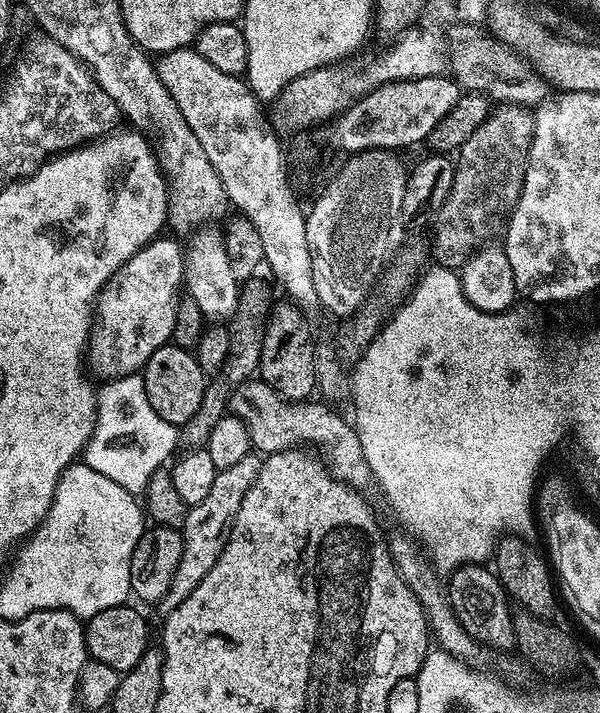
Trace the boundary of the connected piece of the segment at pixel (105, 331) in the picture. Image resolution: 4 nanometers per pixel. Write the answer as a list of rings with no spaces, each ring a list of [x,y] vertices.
[[[157,238],[151,240],[144,248],[139,248],[127,262],[123,264],[119,270],[114,273],[108,281],[104,283],[108,287],[108,292],[103,289],[100,293],[104,296],[103,310],[106,311],[104,315],[104,321],[102,321],[102,330],[100,331],[100,340],[98,342],[98,349],[96,352],[104,352],[104,372],[124,372],[128,376],[128,368],[133,368],[136,373],[141,370],[136,367],[136,364],[140,365],[143,369],[140,360],[146,362],[150,358],[150,354],[154,354],[154,350],[158,350],[163,344],[169,343],[172,339],[172,331],[174,330],[175,314],[177,308],[178,294],[176,290],[184,284],[184,252],[182,251],[182,244],[179,239],[171,238],[172,240],[164,240],[165,238]]]

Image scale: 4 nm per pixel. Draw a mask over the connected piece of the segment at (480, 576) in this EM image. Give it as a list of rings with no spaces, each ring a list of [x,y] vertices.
[[[463,564],[451,573],[449,580],[452,581],[446,584],[446,597],[466,634],[477,645],[485,644],[496,652],[511,653],[516,646],[512,621],[514,608],[495,571],[484,564]]]

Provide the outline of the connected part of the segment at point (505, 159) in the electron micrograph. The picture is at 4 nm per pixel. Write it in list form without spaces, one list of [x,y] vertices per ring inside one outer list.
[[[500,102],[489,111],[478,130],[462,142],[450,172],[452,185],[436,216],[436,233],[432,236],[432,252],[439,267],[459,269],[477,245],[487,241],[484,239],[495,230],[496,223],[500,219],[501,223],[516,207],[526,178],[535,121],[531,107]]]

